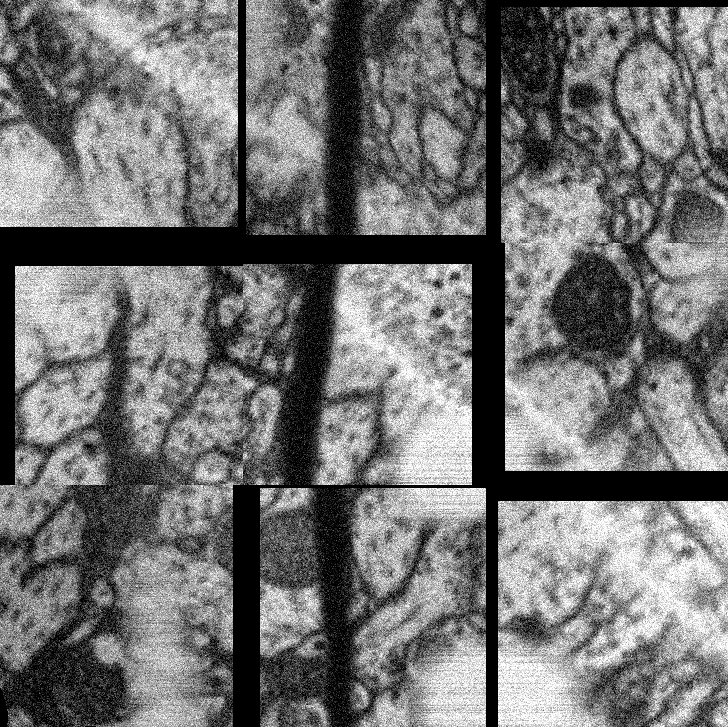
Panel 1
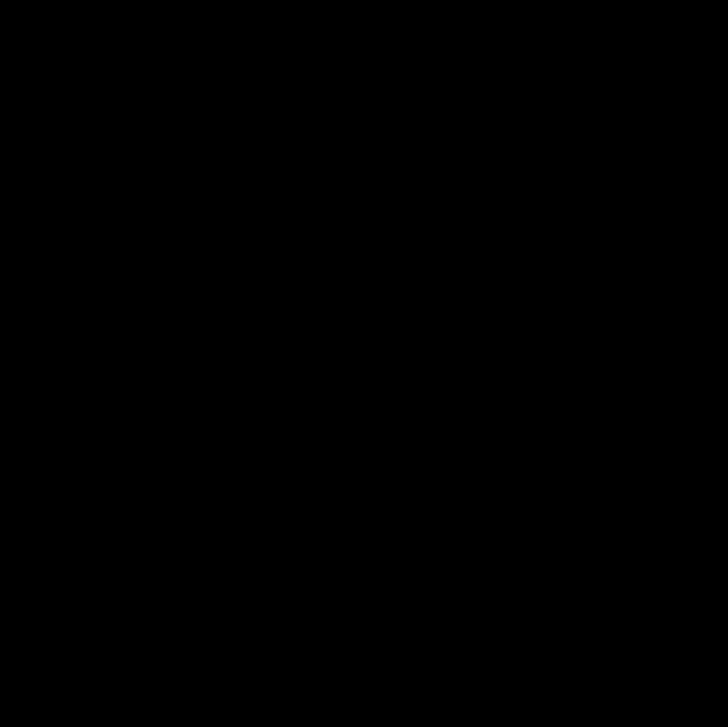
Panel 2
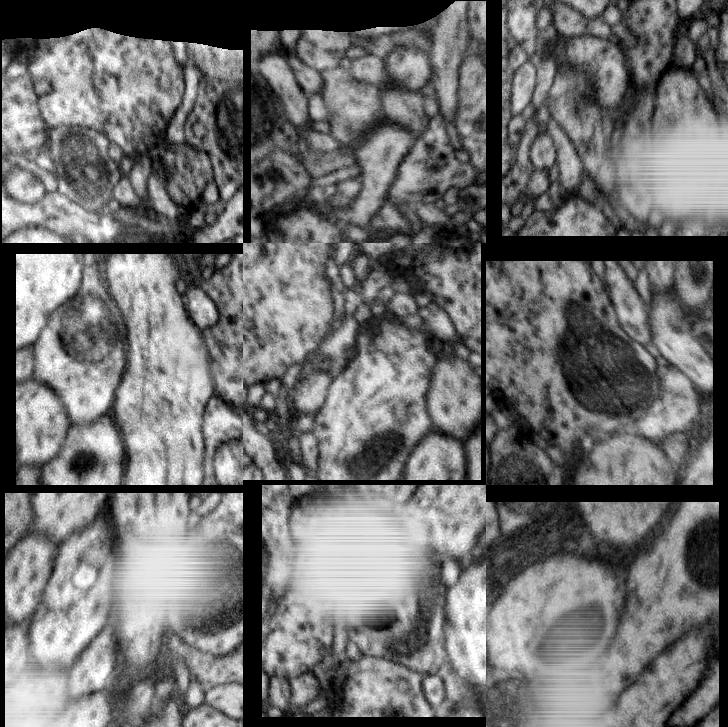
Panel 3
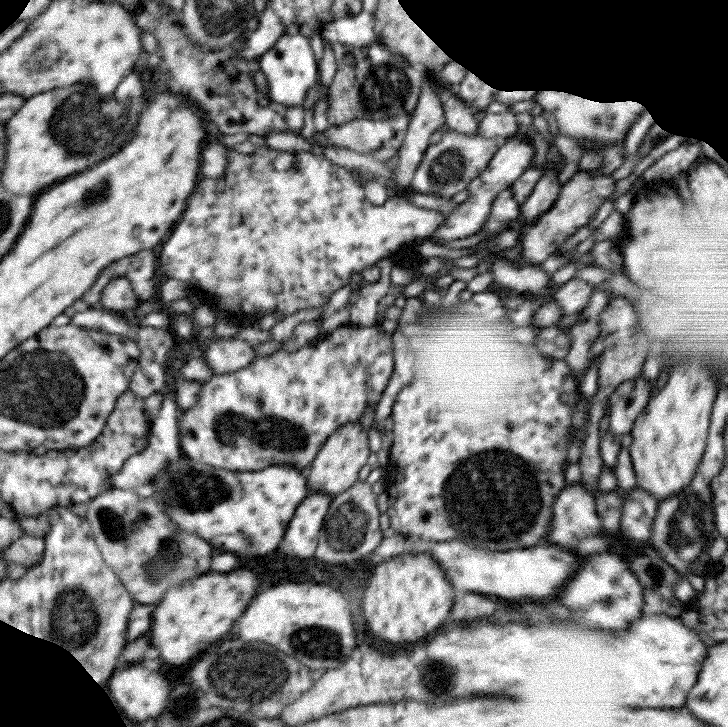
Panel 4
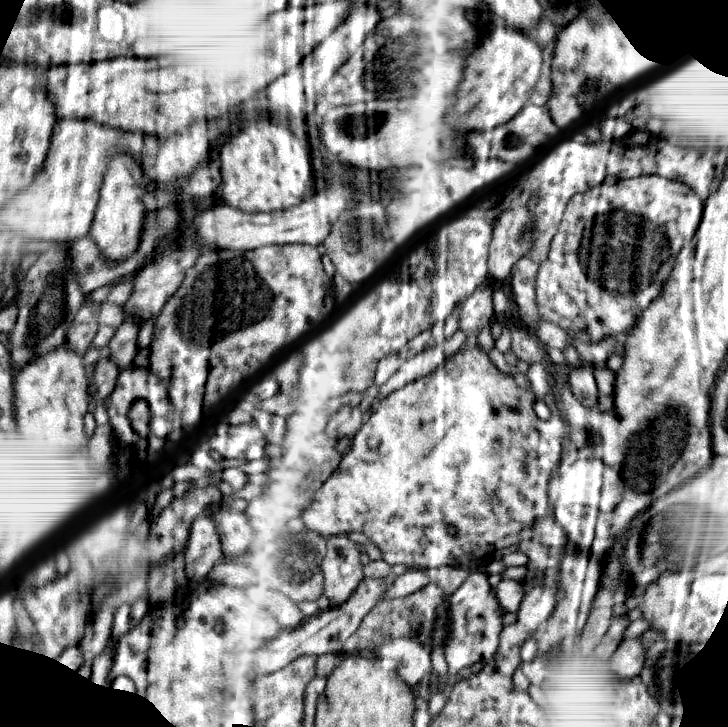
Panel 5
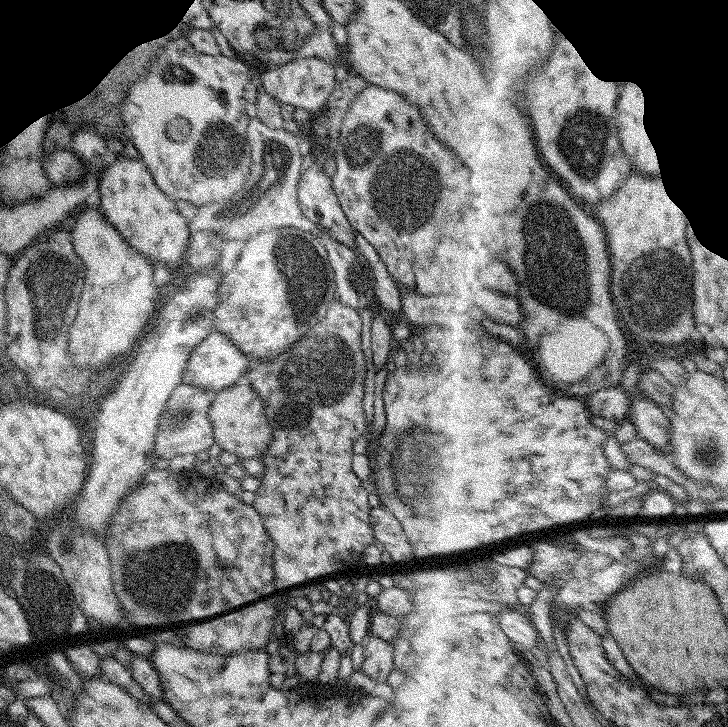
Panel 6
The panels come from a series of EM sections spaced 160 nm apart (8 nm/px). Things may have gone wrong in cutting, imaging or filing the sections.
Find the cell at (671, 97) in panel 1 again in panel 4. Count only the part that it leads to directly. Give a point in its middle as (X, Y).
(666, 441)

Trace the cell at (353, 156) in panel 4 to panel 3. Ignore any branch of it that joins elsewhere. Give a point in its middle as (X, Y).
(320, 163)

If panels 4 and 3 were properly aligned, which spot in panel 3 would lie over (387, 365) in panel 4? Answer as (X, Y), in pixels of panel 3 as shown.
(436, 317)

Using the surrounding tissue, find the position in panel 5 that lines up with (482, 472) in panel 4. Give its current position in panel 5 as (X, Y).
(229, 323)

